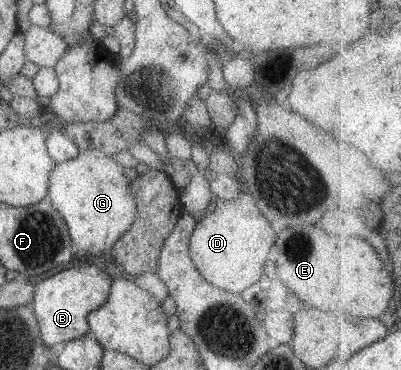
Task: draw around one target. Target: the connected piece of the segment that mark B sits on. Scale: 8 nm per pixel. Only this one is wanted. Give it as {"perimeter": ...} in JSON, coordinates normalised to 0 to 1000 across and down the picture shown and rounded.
{"perimeter":[[[207,716],[150,730],[90,765],[77,822],[105,924],[125,941],[135,930],[209,911],[222,895],[217,854],[264,816],[279,759],[282,743],[269,735],[254,735],[239,719]]]}

